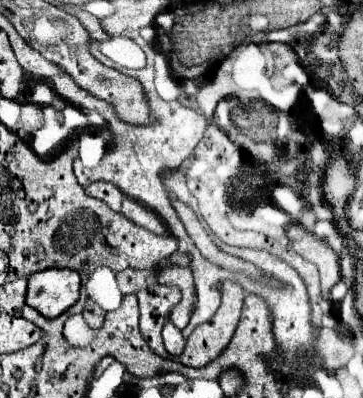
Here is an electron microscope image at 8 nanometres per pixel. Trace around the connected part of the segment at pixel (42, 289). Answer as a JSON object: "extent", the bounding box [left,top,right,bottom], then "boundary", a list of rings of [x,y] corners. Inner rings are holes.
{"extent":[25,268,79,318],"boundary":[[[47,268],[31,274],[25,304],[45,318],[57,318],[77,302],[79,288],[77,270]]]}

